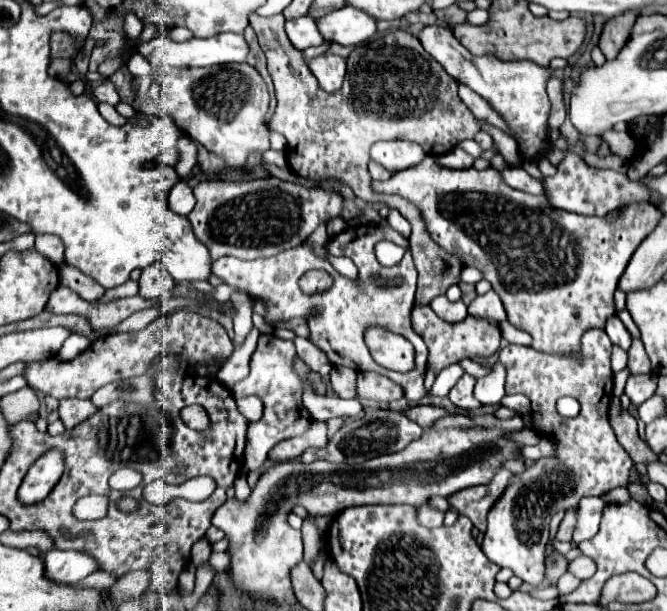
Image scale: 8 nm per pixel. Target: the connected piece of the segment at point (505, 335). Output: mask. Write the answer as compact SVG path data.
M502 321L498 323L500 327L500 333L502 333L502 339L506 343L516 343L516 345L530 345L530 335L520 331L520 329L514 329L514 325L510 325L508 321Z

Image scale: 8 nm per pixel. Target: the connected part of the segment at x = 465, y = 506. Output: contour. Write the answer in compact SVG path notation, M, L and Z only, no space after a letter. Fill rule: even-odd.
M498 469L496 477L488 485L476 485L468 489L460 489L448 497L450 509L458 511L460 515L468 517L478 531L486 531L486 515L494 501L502 495L510 481L512 473L508 469Z

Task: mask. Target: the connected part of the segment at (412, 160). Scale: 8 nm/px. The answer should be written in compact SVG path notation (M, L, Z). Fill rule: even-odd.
M380 141L372 145L372 159L376 159L380 165L384 165L388 171L402 171L412 165L418 165L426 153L422 153L422 147L414 141Z

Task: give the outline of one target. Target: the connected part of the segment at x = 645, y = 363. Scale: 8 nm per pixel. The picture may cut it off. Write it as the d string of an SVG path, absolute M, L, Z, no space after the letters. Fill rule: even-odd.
M634 339L632 347L628 349L628 371L630 371L630 375L650 373L650 359L644 351L642 341L638 341L638 339Z

